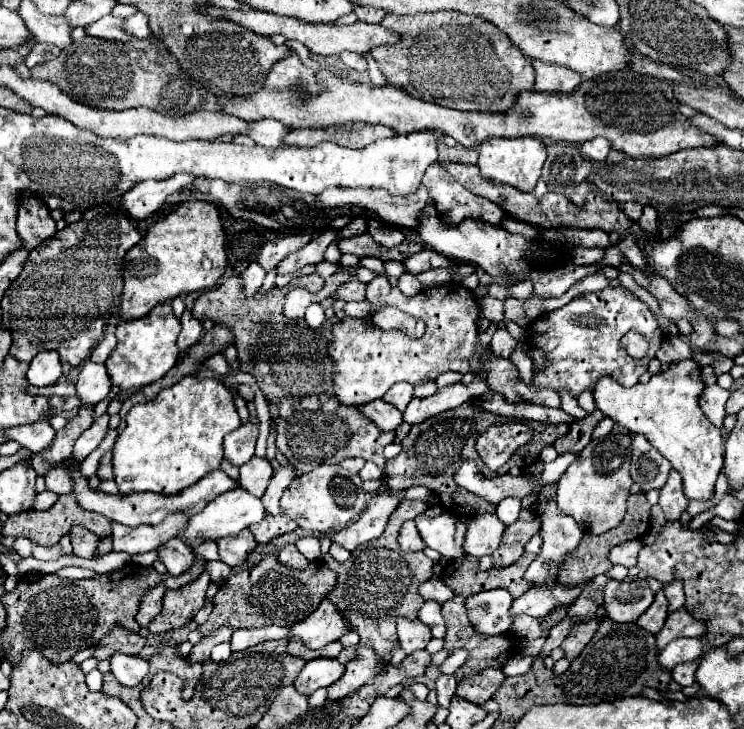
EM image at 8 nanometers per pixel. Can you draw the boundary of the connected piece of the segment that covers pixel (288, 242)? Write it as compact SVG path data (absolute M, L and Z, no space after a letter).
M296 234L296 236L290 236L290 238L278 238L278 240L272 240L268 244L262 246L262 252L258 256L258 264L270 272L278 266L280 260L284 260L288 254L300 250L304 244L308 244L312 240L312 236L308 234Z

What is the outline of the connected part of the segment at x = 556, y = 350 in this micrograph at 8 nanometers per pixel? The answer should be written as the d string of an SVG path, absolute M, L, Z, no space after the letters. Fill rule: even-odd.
M618 286L606 288L596 294L576 296L566 306L538 318L528 328L528 342L532 346L542 348L548 360L546 370L542 374L534 374L534 382L556 392L560 388L568 388L570 394L578 398L582 390L592 390L596 380L602 376L614 376L622 386L634 386L648 370L648 360L652 360L660 350L660 344L664 342L664 332L660 330L648 306L634 292L626 290L624 286ZM628 330L640 332L650 342L650 352L646 360L628 358L626 350L620 348L620 338Z

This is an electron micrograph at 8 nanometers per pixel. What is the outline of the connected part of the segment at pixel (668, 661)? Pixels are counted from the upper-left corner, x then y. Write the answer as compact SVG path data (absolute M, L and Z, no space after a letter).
M676 638L658 654L658 664L662 668L672 670L676 664L696 660L700 654L702 654L702 644L698 638Z

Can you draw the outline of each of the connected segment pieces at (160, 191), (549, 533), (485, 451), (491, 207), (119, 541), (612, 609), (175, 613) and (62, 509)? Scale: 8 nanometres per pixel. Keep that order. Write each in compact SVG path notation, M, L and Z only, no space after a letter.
M176 174L168 180L146 180L140 182L136 188L132 188L130 192L126 192L122 196L122 208L128 212L128 216L132 220L146 220L150 218L156 210L160 210L160 206L164 204L164 200L174 194L176 190L192 184L194 178L190 174Z
M548 484L542 488L542 492L538 494L538 514L542 520L542 528L540 528L540 538L542 538L542 550L536 556L536 560L528 566L524 578L534 586L556 586L558 582L558 570L560 570L560 562L564 560L566 554L574 552L584 536L582 528L572 520L572 516L566 516L564 512L560 512L560 508L556 506L556 484Z
M508 422L490 426L478 438L478 454L482 456L484 464L490 470L498 470L514 452L516 448L524 446L532 436L532 430L522 422Z
M438 164L426 168L422 184L430 190L438 216L446 224L458 224L464 218L478 218L490 224L500 224L506 218L506 212L498 204L474 196Z
M182 514L168 516L158 526L124 526L118 522L112 522L112 550L116 552L128 552L128 554L140 554L150 552L166 544L172 536L178 534L188 524L188 518Z
M638 576L610 580L604 590L604 616L614 622L636 622L652 604L654 594L648 582Z
M206 572L200 574L200 578L180 590L168 590L162 604L162 612L150 622L148 630L152 634L162 634L168 630L178 630L186 626L196 612L206 602L206 590L210 584L210 576Z
M64 494L58 498L58 502L50 508L50 510L32 510L32 512L22 512L18 516L10 516L4 526L2 526L2 536L28 536L34 544L40 544L40 546L54 546L60 542L60 538L64 534L70 532L70 526L72 524L80 524L84 526L86 530L94 532L98 538L104 538L104 536L110 536L110 522L106 516L100 516L96 512L88 512L84 508L80 508L80 504L76 504L76 496L70 494Z

